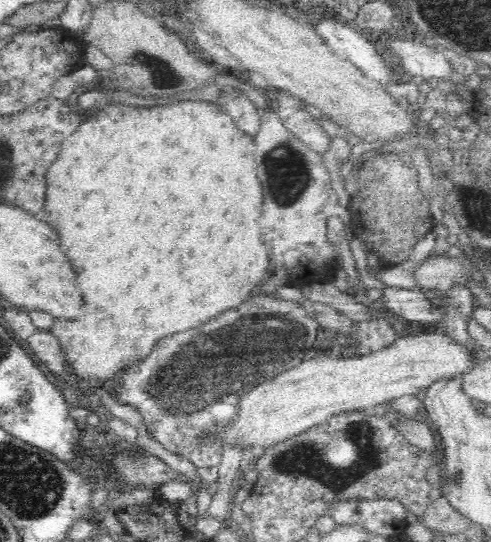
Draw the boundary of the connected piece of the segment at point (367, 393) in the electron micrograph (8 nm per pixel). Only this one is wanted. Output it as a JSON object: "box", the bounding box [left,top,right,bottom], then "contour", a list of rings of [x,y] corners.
{"box":[193,332,472,454],"contour":[[[401,332],[392,345],[376,350],[370,354],[345,358],[336,353],[314,353],[301,361],[298,365],[285,369],[282,373],[259,383],[246,390],[236,401],[236,413],[230,423],[214,430],[206,430],[205,434],[193,437],[193,444],[210,447],[219,445],[225,452],[226,447],[239,447],[239,453],[253,451],[261,454],[274,444],[284,443],[294,437],[300,437],[317,425],[330,420],[340,413],[355,410],[370,410],[386,400],[398,398],[403,395],[416,395],[420,389],[426,389],[436,378],[456,372],[466,372],[472,367],[465,351],[456,347],[446,333],[437,332],[431,335],[408,335]]]}

